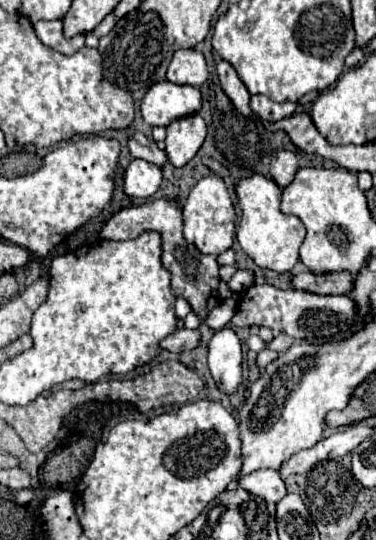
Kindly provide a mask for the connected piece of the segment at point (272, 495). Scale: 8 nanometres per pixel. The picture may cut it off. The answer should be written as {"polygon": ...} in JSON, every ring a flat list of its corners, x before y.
{"polygon":[[256,470,248,476,242,476,240,486,246,492,260,496,266,502,274,502,274,504,286,496,284,480,280,478,280,474,276,470]]}

